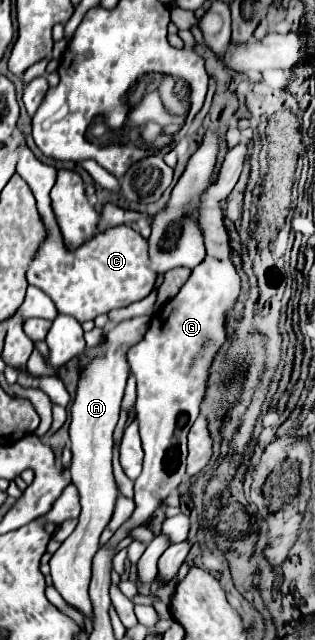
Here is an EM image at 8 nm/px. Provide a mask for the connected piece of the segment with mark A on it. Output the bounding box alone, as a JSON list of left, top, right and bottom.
[50,354,128,618]

